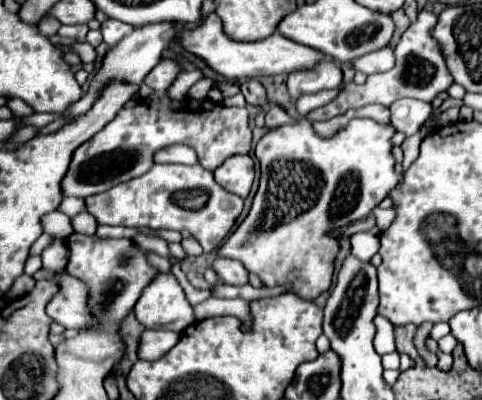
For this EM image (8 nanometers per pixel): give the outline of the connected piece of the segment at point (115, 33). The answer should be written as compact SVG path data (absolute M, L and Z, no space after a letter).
M107 20L107 22L103 22L103 28L101 28L101 32L103 32L103 40L105 40L105 44L109 44L109 46L115 46L115 42L119 42L119 38L125 38L129 32L131 32L131 24L123 24L123 22L119 22L119 20Z

